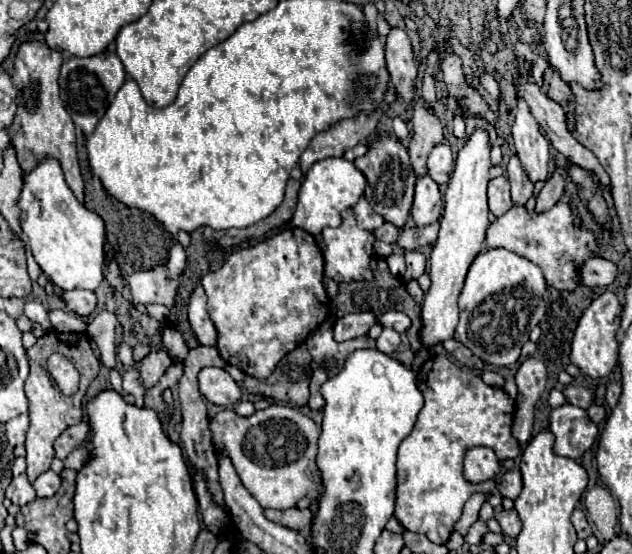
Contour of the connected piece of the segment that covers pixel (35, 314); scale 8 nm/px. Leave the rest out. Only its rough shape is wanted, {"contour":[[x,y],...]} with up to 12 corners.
{"contour":[[27,301],[24,314],[36,321],[44,333],[52,331],[48,311],[42,303]]}

